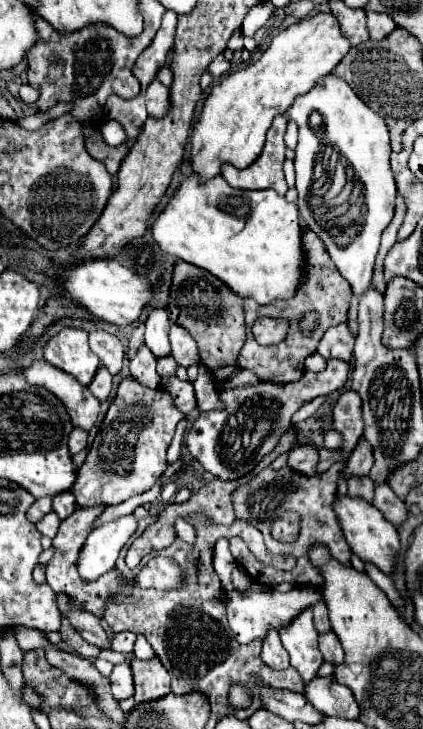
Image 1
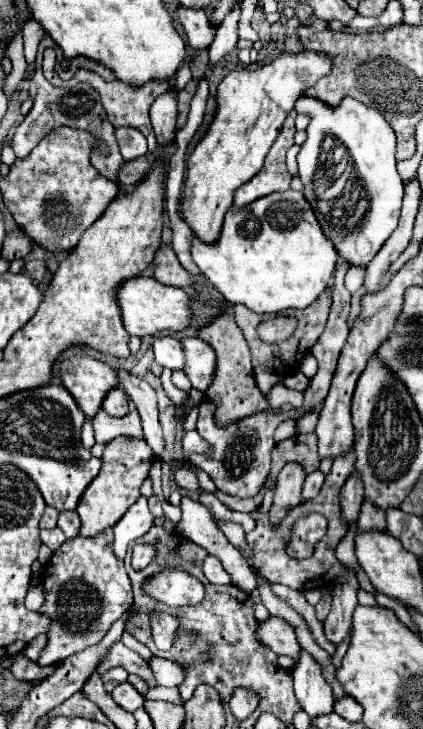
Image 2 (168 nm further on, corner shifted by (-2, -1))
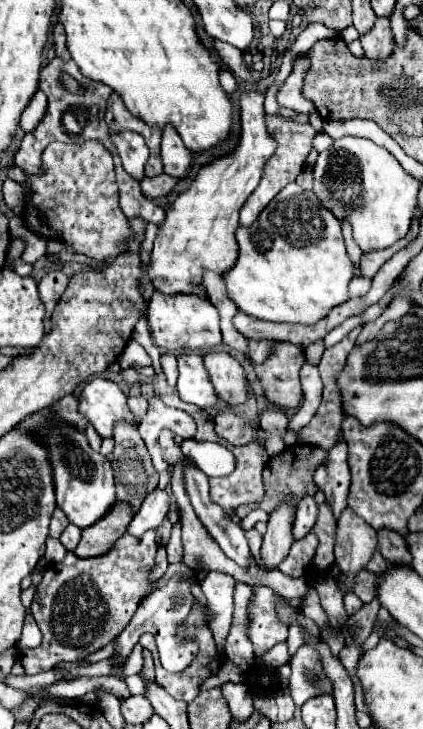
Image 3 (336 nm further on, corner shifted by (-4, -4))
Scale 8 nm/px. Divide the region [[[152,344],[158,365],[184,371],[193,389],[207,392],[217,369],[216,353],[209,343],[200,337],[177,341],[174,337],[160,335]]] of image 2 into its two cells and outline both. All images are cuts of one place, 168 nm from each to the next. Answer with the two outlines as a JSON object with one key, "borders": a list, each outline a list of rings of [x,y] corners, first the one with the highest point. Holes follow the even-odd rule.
{"borders":[[[[160,335],[155,338],[152,343],[152,350],[154,354],[154,361],[163,367],[175,371],[184,371],[186,367],[186,360],[183,346],[174,337]]],[[[200,337],[185,338],[180,342],[186,360],[185,376],[189,378],[193,389],[207,392],[217,369],[215,350]]]]}

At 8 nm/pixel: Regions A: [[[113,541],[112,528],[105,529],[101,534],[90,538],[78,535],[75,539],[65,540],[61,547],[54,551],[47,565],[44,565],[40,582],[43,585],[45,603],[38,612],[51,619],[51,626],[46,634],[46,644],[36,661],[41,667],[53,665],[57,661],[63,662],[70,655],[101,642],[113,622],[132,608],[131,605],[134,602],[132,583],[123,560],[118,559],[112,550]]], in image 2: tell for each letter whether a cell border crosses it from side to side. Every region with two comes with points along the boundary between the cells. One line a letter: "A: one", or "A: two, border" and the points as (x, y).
A: one

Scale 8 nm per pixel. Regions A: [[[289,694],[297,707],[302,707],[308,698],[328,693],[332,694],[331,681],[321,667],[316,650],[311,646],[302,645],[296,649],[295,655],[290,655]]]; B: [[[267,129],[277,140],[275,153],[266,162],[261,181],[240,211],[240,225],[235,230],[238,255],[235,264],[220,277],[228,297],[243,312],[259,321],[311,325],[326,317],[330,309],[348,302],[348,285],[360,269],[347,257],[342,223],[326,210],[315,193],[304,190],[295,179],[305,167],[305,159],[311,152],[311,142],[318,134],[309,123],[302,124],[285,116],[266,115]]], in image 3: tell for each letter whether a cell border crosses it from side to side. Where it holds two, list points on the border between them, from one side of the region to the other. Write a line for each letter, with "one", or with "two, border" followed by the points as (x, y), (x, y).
A: one
B: two, border (294, 182), (288, 183), (250, 224), (240, 225)

